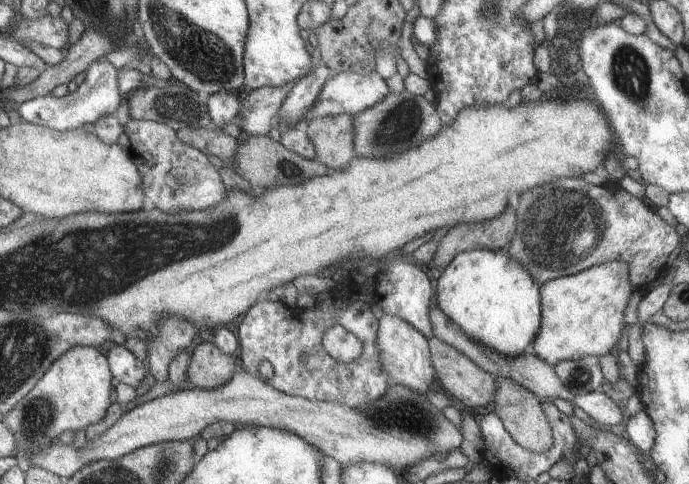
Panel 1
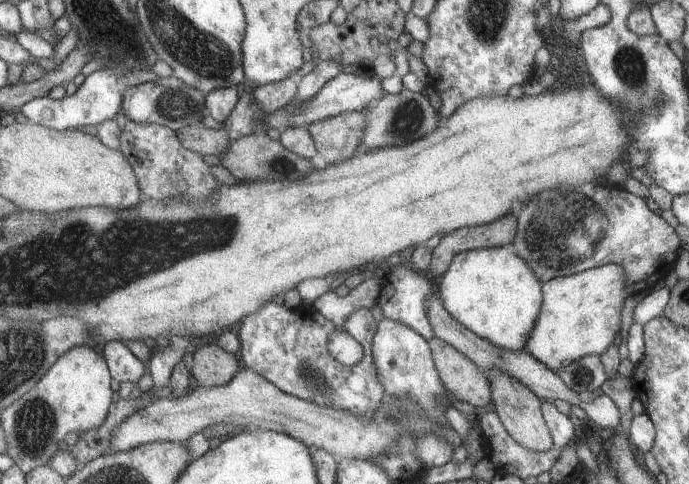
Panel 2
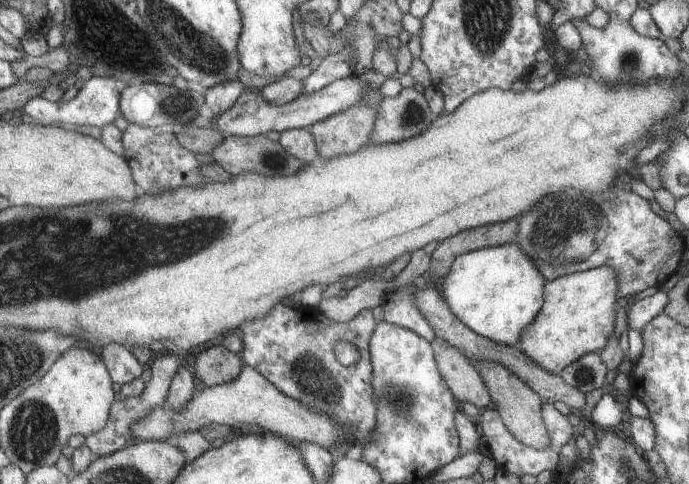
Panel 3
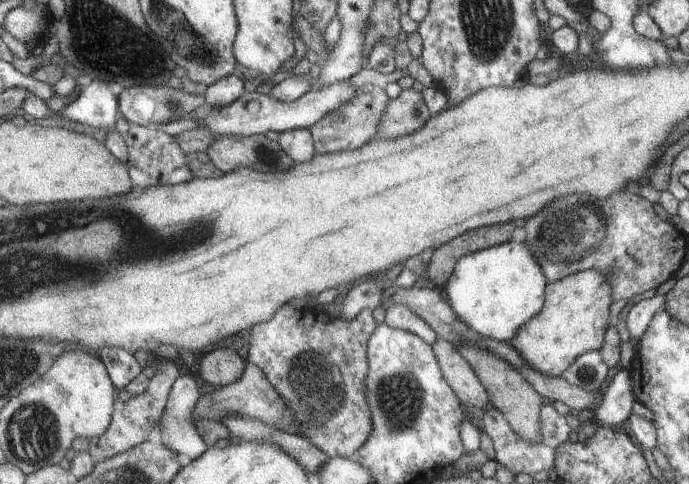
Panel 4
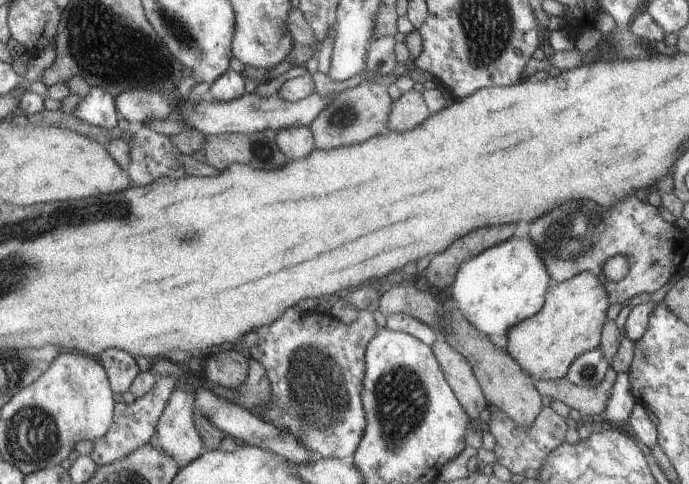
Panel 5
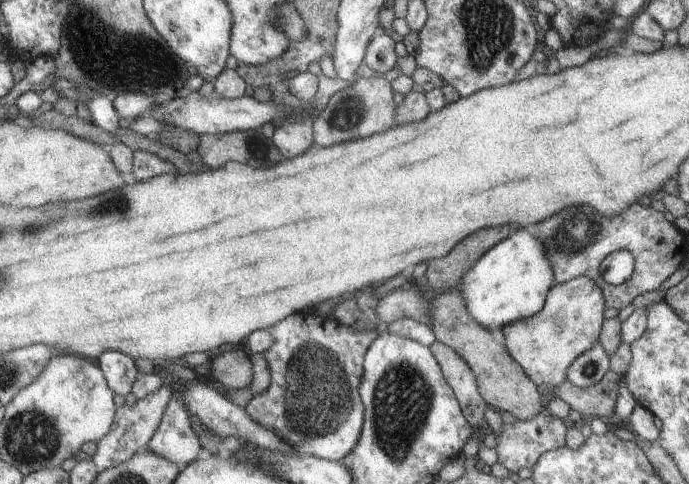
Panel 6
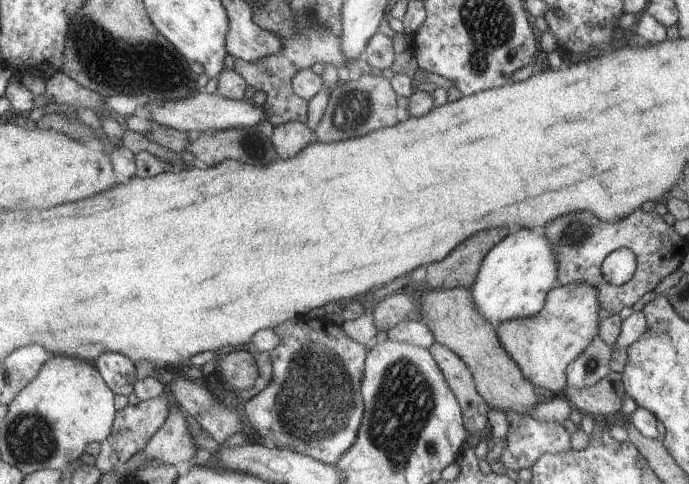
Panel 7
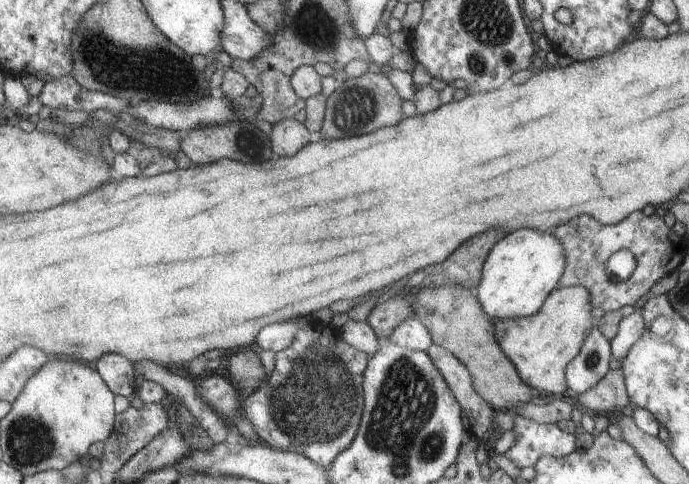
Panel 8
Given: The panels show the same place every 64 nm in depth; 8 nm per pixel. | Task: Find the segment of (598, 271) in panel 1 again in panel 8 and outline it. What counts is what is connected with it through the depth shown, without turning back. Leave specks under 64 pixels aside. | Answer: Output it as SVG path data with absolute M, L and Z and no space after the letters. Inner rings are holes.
M584 287L554 289L536 314L527 317L495 319L497 341L517 367L521 378L546 397L569 395L564 368L581 352L592 326L589 290Z

